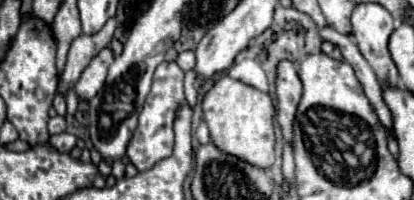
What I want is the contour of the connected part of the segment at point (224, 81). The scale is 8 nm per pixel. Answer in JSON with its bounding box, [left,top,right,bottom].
[202,74,274,168]

